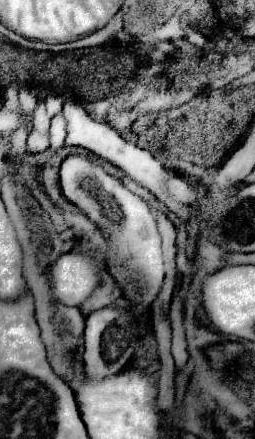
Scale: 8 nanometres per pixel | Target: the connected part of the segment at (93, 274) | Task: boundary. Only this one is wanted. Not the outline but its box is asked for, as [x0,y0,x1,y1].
[50,253,100,307]

